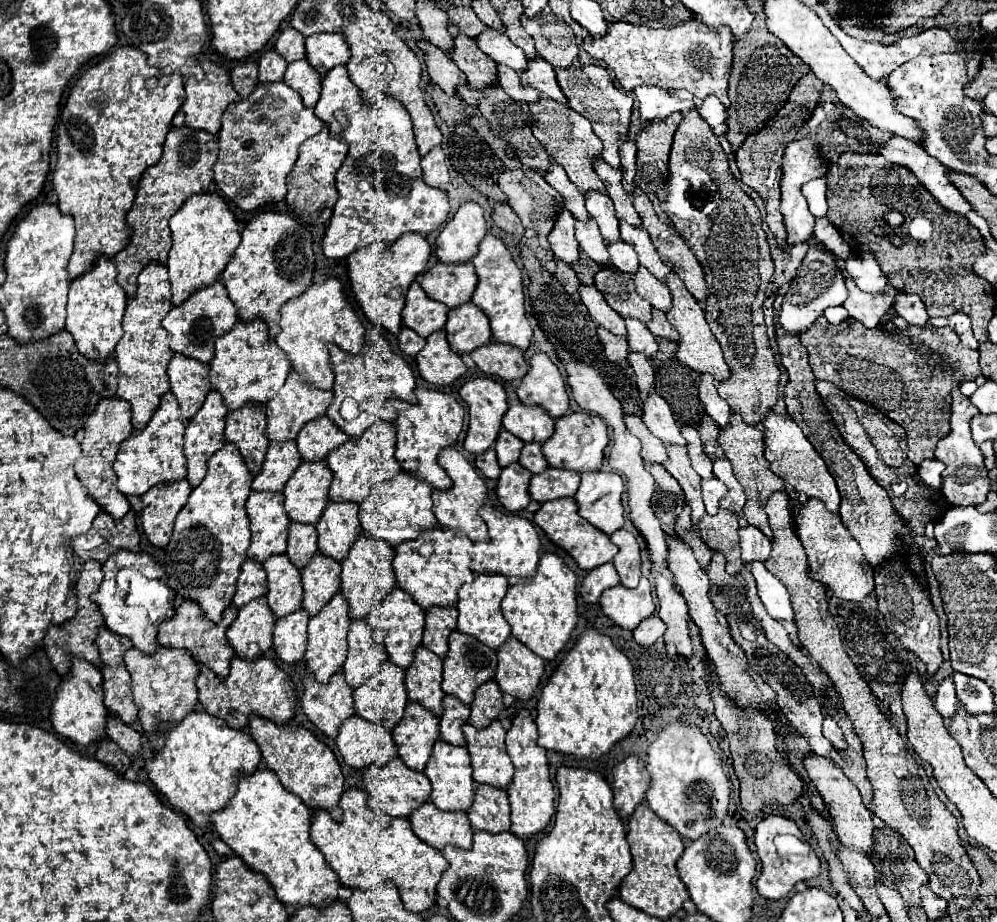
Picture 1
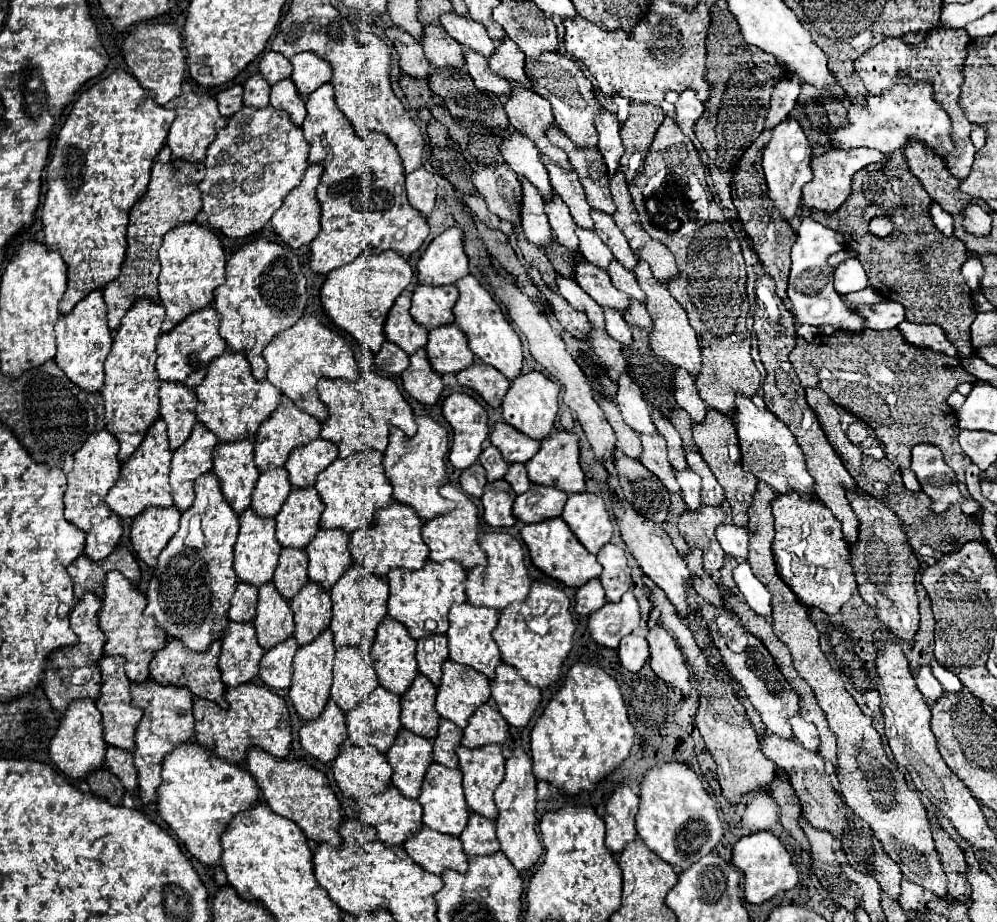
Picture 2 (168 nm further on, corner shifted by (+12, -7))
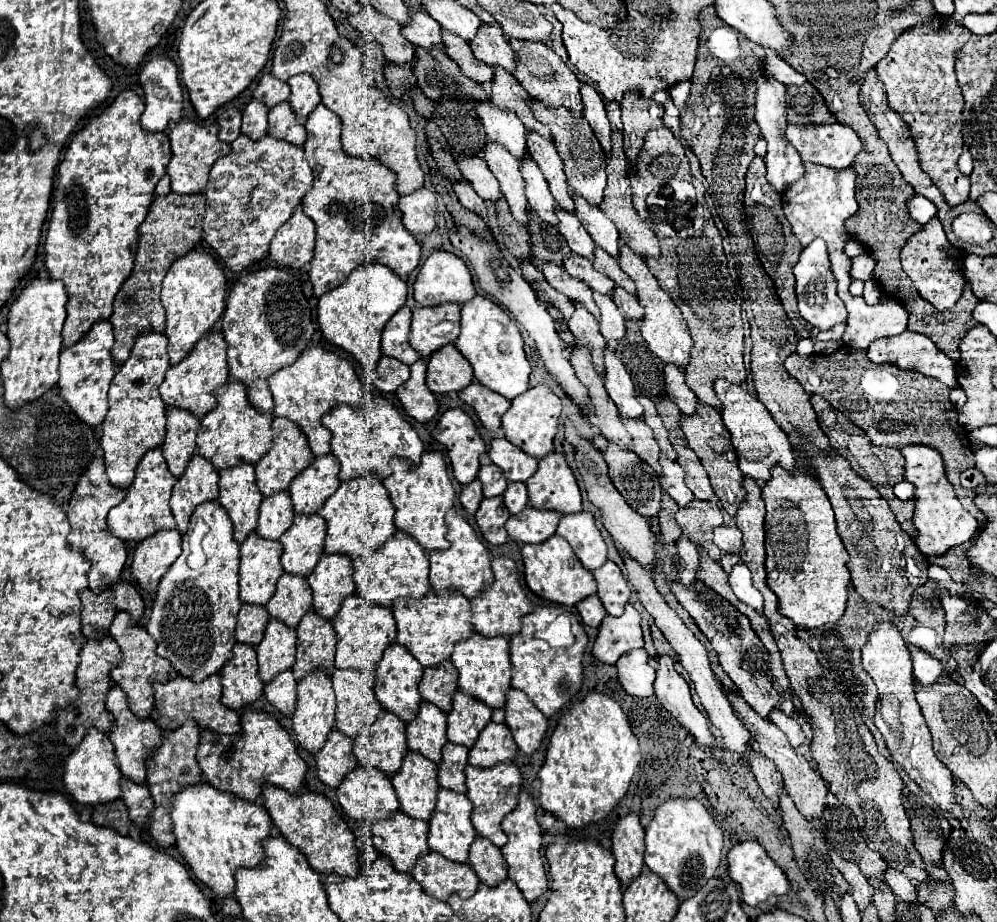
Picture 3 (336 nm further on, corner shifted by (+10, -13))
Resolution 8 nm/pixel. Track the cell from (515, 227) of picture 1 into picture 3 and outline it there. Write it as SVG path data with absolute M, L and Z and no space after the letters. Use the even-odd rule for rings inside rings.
M460 181L460 183L454 183L454 193L458 195L460 203L474 211L476 215L480 215L482 219L486 219L486 203L476 195L476 191L472 189L472 185L468 181Z

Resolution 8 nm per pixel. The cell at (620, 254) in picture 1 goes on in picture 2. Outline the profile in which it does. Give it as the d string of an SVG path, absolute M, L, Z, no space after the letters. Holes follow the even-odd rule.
M576 227L576 237L578 237L578 251L582 253L582 257L586 257L586 261L590 261L592 265L606 269L610 265L610 261L614 259L614 255L610 253L610 249L600 241L600 237L590 231L590 229L582 229Z

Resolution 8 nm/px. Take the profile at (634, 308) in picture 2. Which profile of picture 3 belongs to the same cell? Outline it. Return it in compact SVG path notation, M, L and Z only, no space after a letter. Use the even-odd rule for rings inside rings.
M616 287L614 295L612 295L616 307L620 309L620 313L626 317L626 319L632 319L632 321L638 321L644 317L644 309L640 307L638 299L630 293L626 293L622 287Z

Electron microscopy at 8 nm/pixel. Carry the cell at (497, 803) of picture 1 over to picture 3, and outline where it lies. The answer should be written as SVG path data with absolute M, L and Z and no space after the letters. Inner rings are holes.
M476 837L470 855L468 855L468 865L476 871L482 883L486 885L496 885L506 877L506 861L502 857L500 847L492 845L486 837Z

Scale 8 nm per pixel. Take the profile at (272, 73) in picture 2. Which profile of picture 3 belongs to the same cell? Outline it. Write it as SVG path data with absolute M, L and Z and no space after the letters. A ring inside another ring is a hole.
M264 73L258 81L258 87L254 89L254 97L262 101L266 107L274 107L276 103L286 101L290 95L290 85L272 73Z

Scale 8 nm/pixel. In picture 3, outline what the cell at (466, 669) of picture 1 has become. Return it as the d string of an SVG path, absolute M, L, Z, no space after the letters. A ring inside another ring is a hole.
M454 691L452 711L448 713L448 741L472 747L476 735L490 723L492 709L464 691Z

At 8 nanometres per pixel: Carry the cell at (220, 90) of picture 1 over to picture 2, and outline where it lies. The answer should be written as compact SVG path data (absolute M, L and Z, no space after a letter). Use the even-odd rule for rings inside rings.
M184 83L182 95L176 97L174 101L170 101L166 107L172 107L176 111L176 119L170 127L168 141L166 141L170 151L172 151L172 159L184 159L184 161L190 161L190 163L204 161L206 149L214 141L216 131L226 125L226 119L222 119L222 115L218 113L216 99L210 97L210 95L196 95L194 89L188 83Z

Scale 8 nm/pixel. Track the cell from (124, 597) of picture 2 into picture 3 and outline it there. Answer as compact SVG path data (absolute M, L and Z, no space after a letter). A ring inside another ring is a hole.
M118 611L108 633L116 639L116 643L122 649L122 659L116 663L116 667L112 667L110 677L114 683L118 683L126 695L128 695L128 703L132 705L132 711L140 717L150 717L152 715L152 707L154 707L154 689L152 683L154 681L168 681L170 679L170 663L164 657L156 655L156 641L150 637L150 633L132 623L130 615L126 611Z

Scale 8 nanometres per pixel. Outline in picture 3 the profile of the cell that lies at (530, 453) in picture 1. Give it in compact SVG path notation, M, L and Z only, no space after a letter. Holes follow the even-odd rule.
M522 481L508 483L508 489L504 491L504 503L512 515L522 511L528 505L528 495L526 495L526 485Z

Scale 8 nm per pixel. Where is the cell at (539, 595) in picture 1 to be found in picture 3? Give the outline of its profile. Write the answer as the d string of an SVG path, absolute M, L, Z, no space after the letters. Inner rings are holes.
M536 605L528 615L522 617L520 633L510 637L510 661L512 661L512 687L524 691L528 699L546 715L554 715L562 707L566 707L582 685L582 655L588 643L586 631L580 625L580 619L572 621L574 627L574 645L568 649L552 649L546 641L534 639L534 631L546 629L550 619L556 619L564 613L560 605Z

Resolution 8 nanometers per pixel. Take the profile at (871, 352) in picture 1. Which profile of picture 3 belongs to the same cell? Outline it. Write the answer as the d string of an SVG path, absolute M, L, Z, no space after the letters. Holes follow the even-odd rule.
M842 345L830 355L812 353L800 357L798 353L788 355L784 361L786 371L800 381L806 393L824 397L834 409L842 411L854 425L858 425L874 445L902 449L908 445L928 445L936 449L946 465L946 477L954 485L954 491L962 505L978 517L980 511L974 505L974 491L960 485L960 473L974 467L974 453L966 429L958 423L958 411L950 403L950 387L936 377L926 377L918 371L906 371L892 363L876 365L866 357L864 349Z

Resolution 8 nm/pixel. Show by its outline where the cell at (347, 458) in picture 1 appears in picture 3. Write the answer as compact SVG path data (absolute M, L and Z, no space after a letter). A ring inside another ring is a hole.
M360 475L350 481L342 481L334 495L330 495L324 505L318 509L318 515L326 519L326 553L344 553L352 559L360 555L368 555L368 551L376 551L382 543L386 543L396 527L394 527L394 505L390 503L388 491L382 485L382 479L376 475Z

